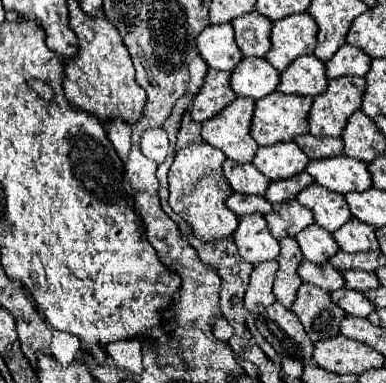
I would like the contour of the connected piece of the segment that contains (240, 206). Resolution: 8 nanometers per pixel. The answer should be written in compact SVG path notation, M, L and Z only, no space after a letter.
M233 193L227 199L227 207L237 217L245 217L245 215L253 215L253 213L267 215L273 209L273 205L267 203L265 197L259 197L259 195L241 195L241 193Z

